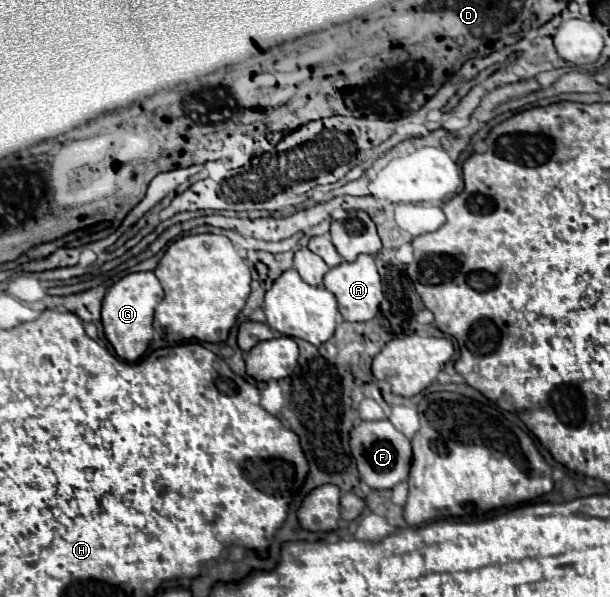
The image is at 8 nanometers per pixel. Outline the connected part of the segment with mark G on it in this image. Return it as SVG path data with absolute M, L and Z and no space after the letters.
M152 271L130 273L108 289L102 301L102 327L106 339L110 341L120 359L138 361L146 353L148 343L152 341L152 313L162 297L162 285Z

